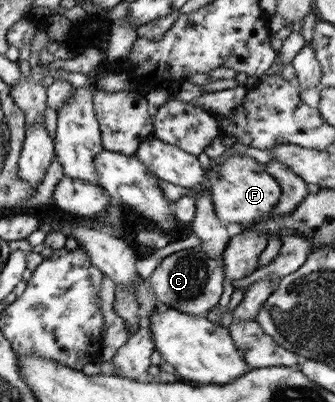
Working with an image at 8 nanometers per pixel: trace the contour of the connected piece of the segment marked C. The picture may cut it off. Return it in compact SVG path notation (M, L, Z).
M187 248L161 259L149 278L149 284L155 292L158 305L197 315L217 305L223 279L219 259L210 259L199 248Z

